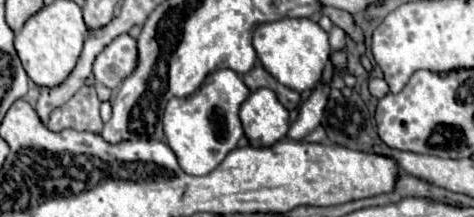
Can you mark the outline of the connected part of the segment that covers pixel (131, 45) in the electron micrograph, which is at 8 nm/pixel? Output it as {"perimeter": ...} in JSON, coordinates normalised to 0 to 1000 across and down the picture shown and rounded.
{"perimeter":[[[270,157],[249,166],[228,203],[198,276],[194,341],[207,387],[219,387],[228,406],[249,406],[266,350],[278,341],[287,313],[291,221],[287,184]]]}

